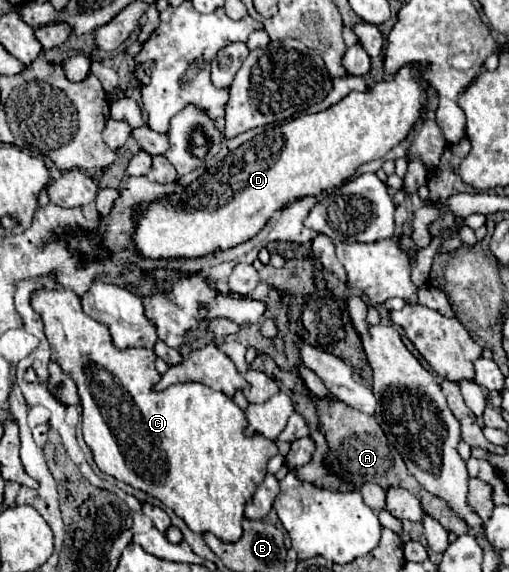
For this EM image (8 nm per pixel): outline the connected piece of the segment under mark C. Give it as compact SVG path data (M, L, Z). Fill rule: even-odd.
M41 289L41 293L35 293L33 295L33 309L37 309L37 313L41 315L43 323L45 323L45 335L53 347L53 353L55 353L55 359L59 363L59 367L63 369L63 373L67 373L77 389L79 389L79 397L81 397L81 405L83 405L83 439L87 443L87 447L91 449L93 453L93 459L97 463L97 467L115 477L117 481L123 481L123 483L129 483L131 487L135 489L141 489L153 497L157 497L163 505L167 505L169 509L173 509L185 523L187 527L193 531L193 533L213 533L215 537L219 537L221 541L237 541L241 537L241 519L243 519L243 509L245 509L245 503L251 501L253 497L253 491L257 489L257 485L263 481L263 477L267 475L267 461L277 453L277 447L273 441L265 441L263 437L245 437L243 431L245 431L245 413L233 403L231 397L227 397L225 393L219 393L219 391L213 391L211 387L203 385L203 383L177 383L177 385L171 385L167 387L165 391L155 391L154 385L161 379L161 375L155 371L155 353L153 349L143 349L143 347L127 347L127 349L117 349L113 345L113 339L111 339L111 333L105 325L97 323L95 319L91 319L89 315L83 313L81 309L81 301L75 293L69 293L69 291L59 291L59 289L53 289L53 291L47 291L47 289Z

